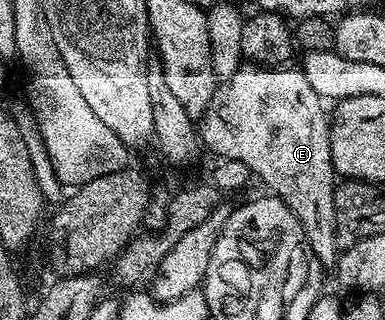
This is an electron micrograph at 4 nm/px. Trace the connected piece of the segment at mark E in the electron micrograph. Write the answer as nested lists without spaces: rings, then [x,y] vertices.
[[[240,67],[219,85],[216,95],[212,97],[212,104],[202,117],[198,135],[203,147],[207,151],[209,148],[216,158],[246,162],[253,177],[261,180],[269,193],[279,196],[280,201],[298,218],[306,234],[306,242],[310,242],[310,250],[314,250],[321,265],[332,266],[338,259],[334,206],[338,177],[330,158],[330,112],[324,97],[314,90],[314,86],[310,86],[303,70],[292,67]]]

